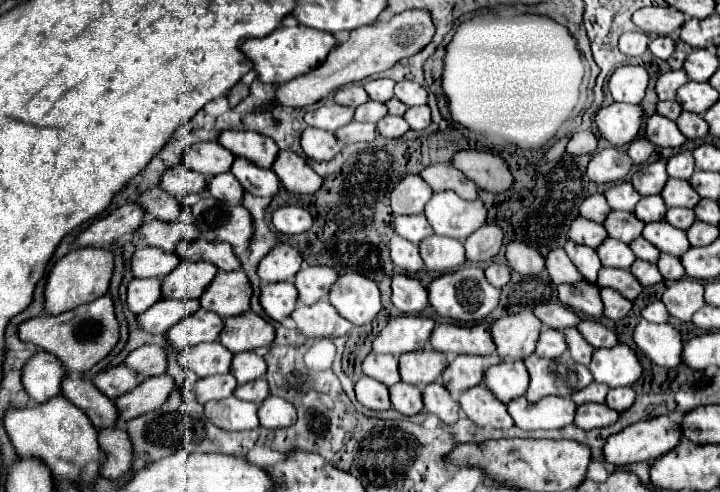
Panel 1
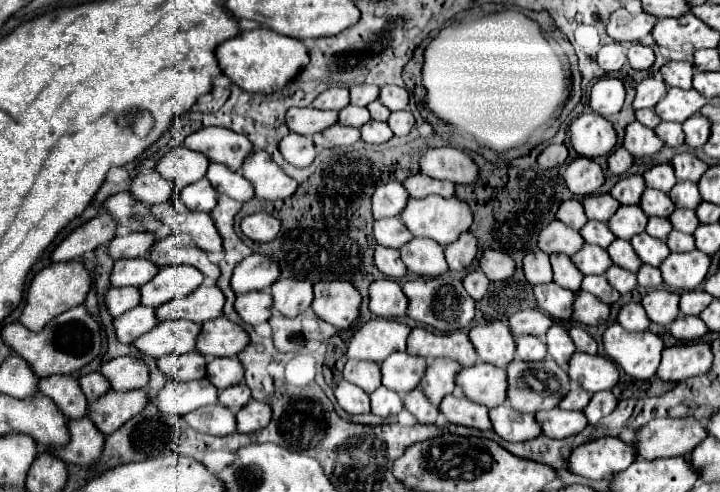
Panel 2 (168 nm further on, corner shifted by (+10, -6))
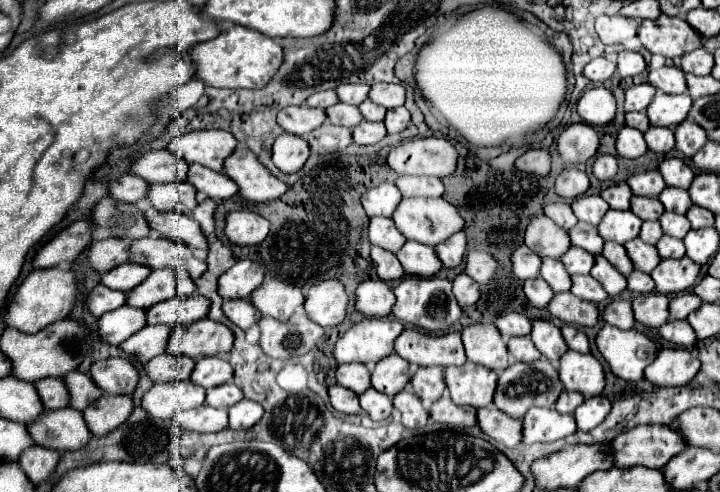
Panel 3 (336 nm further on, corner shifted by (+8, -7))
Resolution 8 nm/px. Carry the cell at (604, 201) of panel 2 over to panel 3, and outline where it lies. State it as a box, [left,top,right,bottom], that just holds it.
[572,196,610,226]

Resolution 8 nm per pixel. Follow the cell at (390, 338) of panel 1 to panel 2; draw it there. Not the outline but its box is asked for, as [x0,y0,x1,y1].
[346,319,410,365]

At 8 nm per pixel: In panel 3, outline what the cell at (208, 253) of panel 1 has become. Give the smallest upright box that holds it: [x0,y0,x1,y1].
[130,238,206,280]

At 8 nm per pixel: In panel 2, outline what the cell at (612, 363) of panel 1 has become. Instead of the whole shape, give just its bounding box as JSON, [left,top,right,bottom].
[568,351,618,393]

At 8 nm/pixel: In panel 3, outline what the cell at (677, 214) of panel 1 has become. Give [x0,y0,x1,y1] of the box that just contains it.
[640,222,664,244]

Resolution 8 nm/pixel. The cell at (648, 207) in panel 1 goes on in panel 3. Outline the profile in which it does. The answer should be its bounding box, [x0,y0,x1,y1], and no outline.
[598,210,642,244]

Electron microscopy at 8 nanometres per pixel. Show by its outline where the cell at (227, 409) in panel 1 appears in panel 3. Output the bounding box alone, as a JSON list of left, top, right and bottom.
[174,404,228,432]

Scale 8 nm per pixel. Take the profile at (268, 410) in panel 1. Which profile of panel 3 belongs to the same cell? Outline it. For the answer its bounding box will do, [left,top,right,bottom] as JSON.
[230,400,264,430]

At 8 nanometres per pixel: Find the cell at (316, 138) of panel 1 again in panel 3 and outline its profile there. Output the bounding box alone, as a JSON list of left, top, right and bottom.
[272,134,310,172]

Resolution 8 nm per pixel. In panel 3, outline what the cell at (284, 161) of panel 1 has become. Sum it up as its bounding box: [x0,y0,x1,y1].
[224,146,288,202]

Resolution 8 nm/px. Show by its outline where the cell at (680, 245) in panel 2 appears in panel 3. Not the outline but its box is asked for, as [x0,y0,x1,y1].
[656,236,686,258]

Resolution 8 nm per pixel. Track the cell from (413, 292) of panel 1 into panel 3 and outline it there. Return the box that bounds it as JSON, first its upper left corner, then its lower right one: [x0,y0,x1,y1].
[356,280,392,318]

